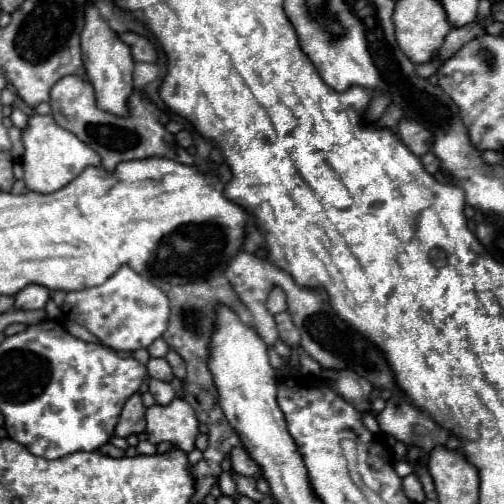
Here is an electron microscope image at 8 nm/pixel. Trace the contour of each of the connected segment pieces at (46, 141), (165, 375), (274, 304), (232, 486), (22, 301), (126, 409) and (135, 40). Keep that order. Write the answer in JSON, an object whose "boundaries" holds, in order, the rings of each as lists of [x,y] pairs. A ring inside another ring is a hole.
{"boundaries":[[[[33,114],[29,116],[27,126],[21,130],[23,138],[23,182],[27,190],[37,194],[51,194],[61,190],[65,184],[69,184],[79,172],[83,172],[85,166],[99,166],[99,154],[93,148],[87,148],[75,134],[67,132],[65,128],[59,128],[51,116]]],[[[149,358],[147,362],[147,374],[151,378],[157,378],[157,380],[171,380],[173,378],[173,372],[171,372],[171,366],[165,358]]],[[[273,288],[269,298],[267,298],[267,310],[271,314],[279,314],[283,312],[287,306],[285,306],[285,292],[281,288]]],[[[227,458],[223,460],[223,474],[219,478],[219,487],[223,495],[230,497],[236,495],[236,484],[233,478],[231,478],[231,464],[229,464]]],[[[29,284],[27,288],[23,288],[23,292],[19,292],[19,296],[15,296],[15,308],[17,310],[41,310],[45,308],[49,300],[49,290],[39,286],[39,284]]],[[[137,392],[135,396],[131,396],[131,400],[127,400],[127,404],[123,406],[119,424],[115,428],[117,436],[127,438],[129,434],[141,434],[145,430],[145,406],[141,400],[141,394]]],[[[125,32],[121,34],[121,40],[127,40],[127,44],[131,44],[135,62],[157,62],[157,50],[145,36],[139,36],[135,32]]]]}

